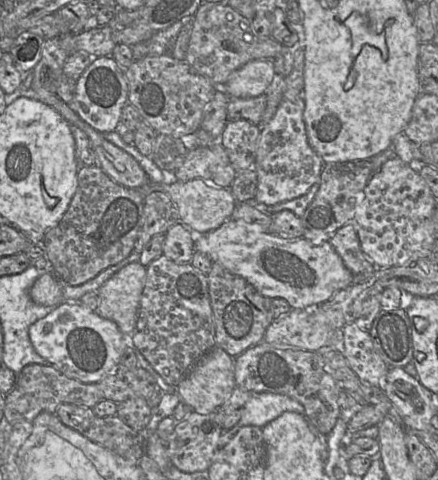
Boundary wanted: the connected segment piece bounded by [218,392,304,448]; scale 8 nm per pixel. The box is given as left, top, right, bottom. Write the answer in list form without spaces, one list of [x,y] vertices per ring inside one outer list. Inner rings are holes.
[[[269,392],[251,393],[240,421],[233,428],[222,431],[218,448],[224,447],[243,426],[263,428],[287,411],[304,415],[303,406],[286,395]]]

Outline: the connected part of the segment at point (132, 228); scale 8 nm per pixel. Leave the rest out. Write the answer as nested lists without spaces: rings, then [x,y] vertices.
[[[97,164],[80,166],[77,189],[61,221],[48,229],[42,240],[49,270],[64,284],[79,286],[96,277],[101,271],[118,264],[133,251],[143,226],[144,196],[140,190],[124,187],[112,180]]]

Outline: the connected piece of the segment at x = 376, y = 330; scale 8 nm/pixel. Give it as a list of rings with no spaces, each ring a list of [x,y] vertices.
[[[381,309],[369,331],[375,349],[389,368],[404,368],[414,359],[411,323],[407,310]]]

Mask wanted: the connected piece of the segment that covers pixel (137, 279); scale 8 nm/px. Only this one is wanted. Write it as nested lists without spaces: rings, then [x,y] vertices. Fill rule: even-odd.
[[[132,262],[113,274],[98,290],[99,316],[113,321],[128,338],[134,331],[146,267]]]

